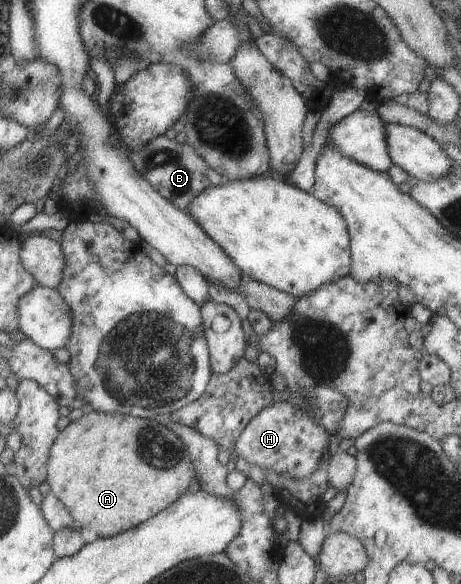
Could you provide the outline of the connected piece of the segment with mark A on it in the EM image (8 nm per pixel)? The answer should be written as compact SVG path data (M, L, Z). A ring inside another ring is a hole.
M88 409L88 412L82 417L71 420L65 429L59 431L59 434L55 437L49 449L45 482L49 485L51 495L53 495L55 499L59 499L60 503L63 503L63 506L69 511L69 515L71 515L71 518L75 521L75 524L80 528L83 528L85 531L91 530L98 537L113 537L154 517L159 511L165 509L167 505L171 505L175 499L178 499L188 491L189 483L195 478L195 471L187 449L185 449L183 443L173 434L171 429L167 429L167 427L161 425L157 419L153 419L153 421L149 421L149 419L150 418L137 419L137 417L131 417L129 415L101 413L101 411Z

